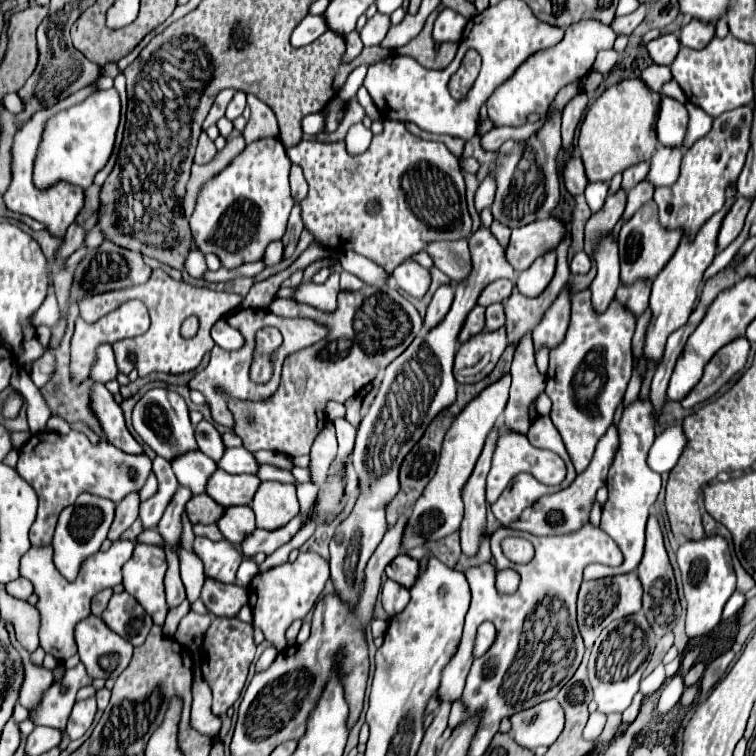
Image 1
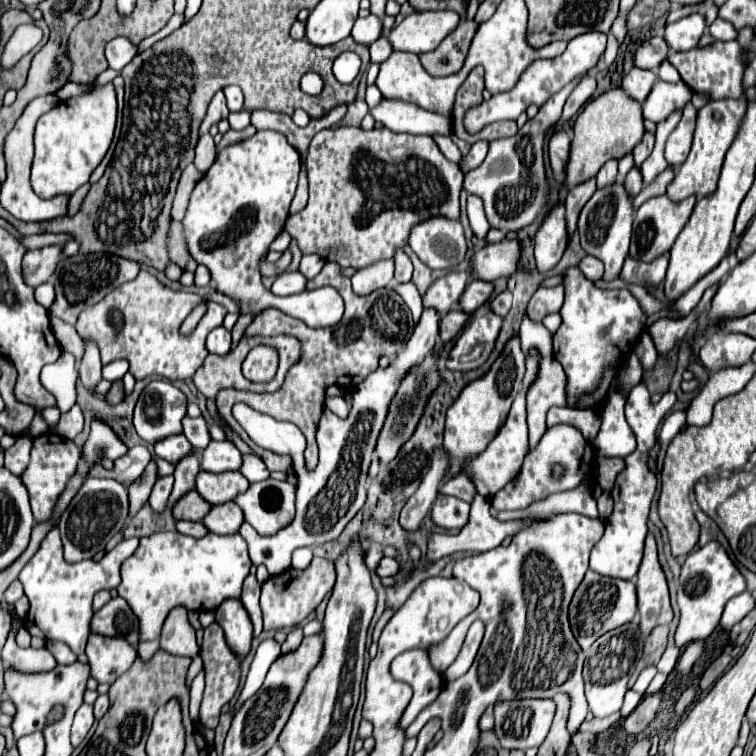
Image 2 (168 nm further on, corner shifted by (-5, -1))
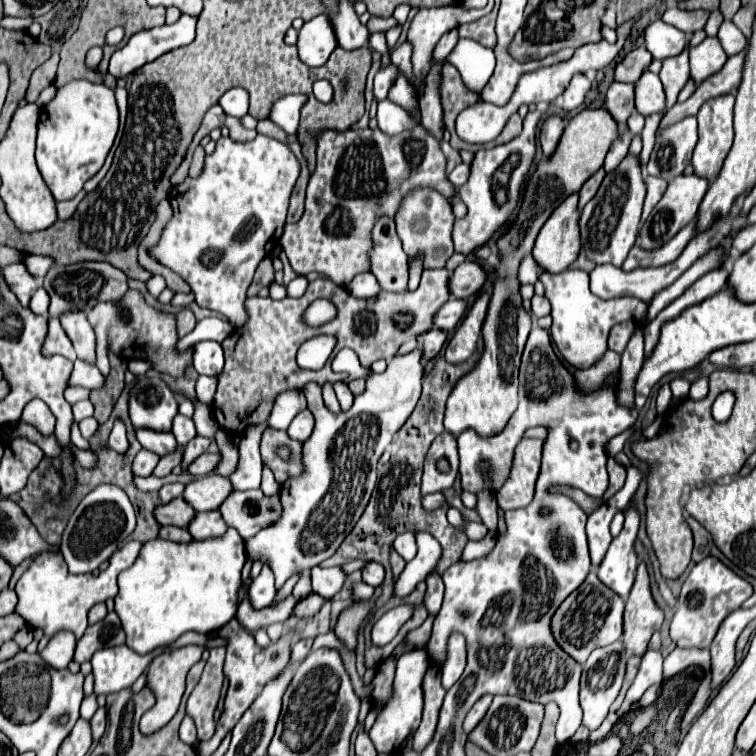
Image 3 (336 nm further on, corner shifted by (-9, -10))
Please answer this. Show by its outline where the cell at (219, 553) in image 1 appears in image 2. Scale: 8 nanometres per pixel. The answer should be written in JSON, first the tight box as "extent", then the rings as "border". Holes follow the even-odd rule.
{"extent":[118,531,252,641],"border":[[[176,531],[154,533],[150,537],[142,537],[134,555],[122,563],[122,569],[120,569],[122,583],[118,585],[118,595],[126,599],[132,613],[136,613],[136,619],[140,625],[140,641],[152,641],[152,639],[158,639],[164,619],[174,607],[184,607],[186,611],[200,613],[200,611],[214,611],[226,599],[238,599],[242,591],[242,581],[246,579],[250,567],[252,567],[252,561],[248,557],[246,541],[238,533],[234,535],[206,533],[200,539],[180,535]]]}

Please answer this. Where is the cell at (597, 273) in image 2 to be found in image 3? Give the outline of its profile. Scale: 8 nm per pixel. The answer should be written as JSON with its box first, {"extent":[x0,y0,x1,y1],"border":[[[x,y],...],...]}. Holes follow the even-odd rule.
{"extent":[590,206,740,304],"border":[[[736,206],[736,214],[732,214],[732,218],[728,218],[728,222],[724,222],[724,226],[720,226],[720,230],[712,230],[712,234],[708,234],[708,238],[700,238],[700,242],[690,242],[684,252],[680,254],[680,258],[672,264],[666,264],[666,266],[660,266],[660,268],[636,268],[632,272],[624,272],[622,268],[616,268],[612,264],[602,264],[602,266],[596,266],[592,272],[590,272],[590,290],[600,296],[600,298],[614,298],[614,296],[634,296],[634,298],[640,298],[644,300],[646,304],[652,302],[650,298],[654,298],[660,290],[668,288],[672,282],[676,282],[700,256],[704,256],[704,250],[708,250],[708,242],[712,242],[712,238],[720,238],[720,242],[728,236],[730,232],[730,224],[732,220],[738,216],[740,212],[740,206]]]}

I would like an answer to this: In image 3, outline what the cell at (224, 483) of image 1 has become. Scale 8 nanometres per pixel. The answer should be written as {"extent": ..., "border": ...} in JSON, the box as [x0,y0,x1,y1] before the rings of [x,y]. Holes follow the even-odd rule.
{"extent":[184,474,232,512],"border":[[[210,474],[204,478],[196,478],[190,484],[186,484],[184,500],[196,510],[196,512],[208,512],[218,510],[220,504],[230,496],[232,482],[224,476]]]}

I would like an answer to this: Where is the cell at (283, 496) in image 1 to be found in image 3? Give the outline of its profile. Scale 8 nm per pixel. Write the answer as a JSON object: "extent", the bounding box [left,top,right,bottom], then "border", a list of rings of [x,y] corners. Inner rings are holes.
{"extent":[220,490,282,540],"border":[[[262,490],[232,492],[220,506],[222,518],[228,526],[236,528],[238,534],[248,540],[256,536],[262,528],[272,526],[282,516],[280,492],[274,496],[264,496]]]}

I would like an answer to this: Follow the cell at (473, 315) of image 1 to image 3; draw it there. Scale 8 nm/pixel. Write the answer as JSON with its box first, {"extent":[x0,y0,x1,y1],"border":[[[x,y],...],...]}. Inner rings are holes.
{"extent":[424,328,448,358],"border":[[[432,328],[432,330],[424,336],[424,356],[426,356],[426,358],[434,358],[434,356],[440,352],[440,348],[444,346],[446,338],[448,338],[448,332],[444,332],[444,330],[440,330],[440,328]]]}

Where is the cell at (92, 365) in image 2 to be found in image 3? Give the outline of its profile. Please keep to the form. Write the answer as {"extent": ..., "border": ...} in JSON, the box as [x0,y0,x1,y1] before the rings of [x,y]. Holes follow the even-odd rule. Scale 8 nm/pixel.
{"extent":[60,312,96,364],"border":[[[84,312],[62,314],[60,322],[64,324],[68,338],[72,340],[78,358],[88,364],[96,364],[96,334],[88,324],[86,314]]]}

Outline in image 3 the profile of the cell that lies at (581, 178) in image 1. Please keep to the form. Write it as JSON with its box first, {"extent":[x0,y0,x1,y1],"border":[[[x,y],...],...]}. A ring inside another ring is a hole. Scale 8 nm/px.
{"extent":[540,116,564,158],"border":[[[552,116],[548,118],[544,124],[542,124],[542,132],[540,132],[540,146],[546,154],[546,158],[550,158],[562,138],[562,132],[564,132],[564,120],[558,118],[558,116]]]}

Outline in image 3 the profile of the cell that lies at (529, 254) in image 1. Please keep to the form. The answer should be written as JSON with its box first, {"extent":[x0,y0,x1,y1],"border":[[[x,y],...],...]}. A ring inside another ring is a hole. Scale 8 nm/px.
{"extent":[452,260,488,298],"border":[[[466,260],[452,272],[452,294],[456,298],[476,296],[478,290],[482,290],[482,286],[486,284],[486,280],[488,280],[488,274],[484,266],[478,262]]]}

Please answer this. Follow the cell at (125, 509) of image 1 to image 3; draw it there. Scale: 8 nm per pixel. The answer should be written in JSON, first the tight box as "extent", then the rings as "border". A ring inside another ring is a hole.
{"extent":[154,446,182,478],"border":[[[178,446],[176,454],[168,454],[168,456],[160,458],[158,466],[154,468],[154,476],[158,476],[158,478],[164,478],[164,476],[168,476],[168,474],[172,472],[172,468],[180,464],[180,460],[182,460],[182,446]]]}

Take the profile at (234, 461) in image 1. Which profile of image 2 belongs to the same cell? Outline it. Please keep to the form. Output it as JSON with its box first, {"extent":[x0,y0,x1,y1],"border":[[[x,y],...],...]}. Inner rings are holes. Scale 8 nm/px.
{"extent":[200,441,242,473],"border":[[[210,441],[208,449],[202,451],[200,467],[204,471],[222,473],[222,471],[238,471],[242,463],[240,451],[230,441]]]}

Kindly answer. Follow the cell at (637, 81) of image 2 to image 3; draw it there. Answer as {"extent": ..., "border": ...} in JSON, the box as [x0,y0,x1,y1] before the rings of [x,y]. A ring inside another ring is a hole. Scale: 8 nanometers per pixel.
{"extent":[606,82,636,124],"border":[[[614,82],[606,92],[606,108],[608,112],[612,112],[612,116],[620,124],[626,124],[630,114],[636,108],[634,106],[634,84]]]}

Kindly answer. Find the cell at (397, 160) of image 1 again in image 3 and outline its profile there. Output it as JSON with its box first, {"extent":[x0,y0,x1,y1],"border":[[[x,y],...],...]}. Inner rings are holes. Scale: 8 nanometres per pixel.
{"extent":[280,126,458,286],"border":[[[416,126],[412,132],[398,134],[398,138],[388,138],[380,130],[324,130],[318,136],[318,160],[316,170],[308,182],[306,196],[306,212],[296,224],[286,224],[284,234],[280,238],[280,246],[286,254],[290,254],[290,266],[296,274],[318,272],[330,276],[330,280],[338,286],[348,286],[356,274],[370,270],[370,252],[374,248],[372,230],[380,216],[390,216],[394,220],[402,200],[416,188],[432,188],[440,192],[446,200],[458,194],[456,186],[448,180],[446,172],[446,156],[440,150],[440,144],[422,128]]]}

